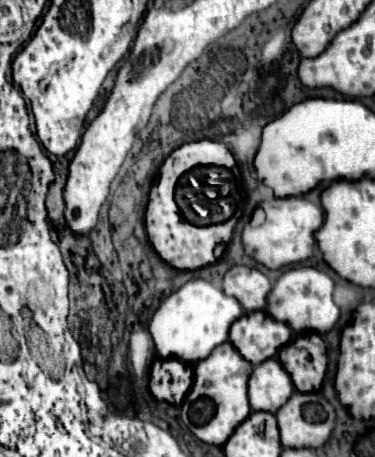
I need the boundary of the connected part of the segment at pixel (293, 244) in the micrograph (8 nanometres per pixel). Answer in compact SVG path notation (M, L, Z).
M303 197L271 199L271 201L261 203L261 207L265 209L267 219L263 225L253 229L251 235L243 235L245 253L269 269L279 269L283 265L299 263L311 257L315 249L313 233L323 225L323 209Z

